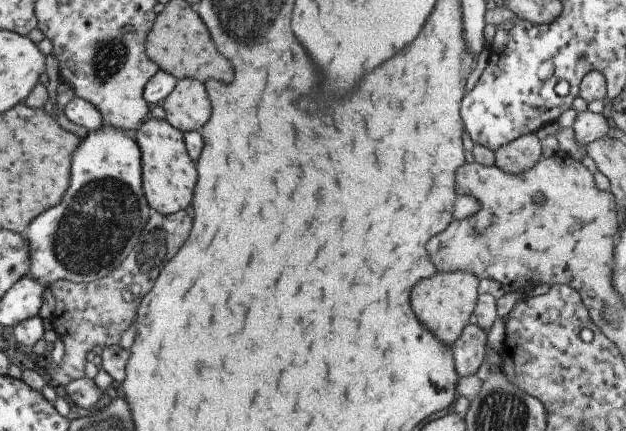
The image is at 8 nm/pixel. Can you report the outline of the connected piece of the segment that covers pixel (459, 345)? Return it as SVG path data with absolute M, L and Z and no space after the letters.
M467 324L451 346L455 371L461 378L474 376L486 355L486 331L477 324Z

